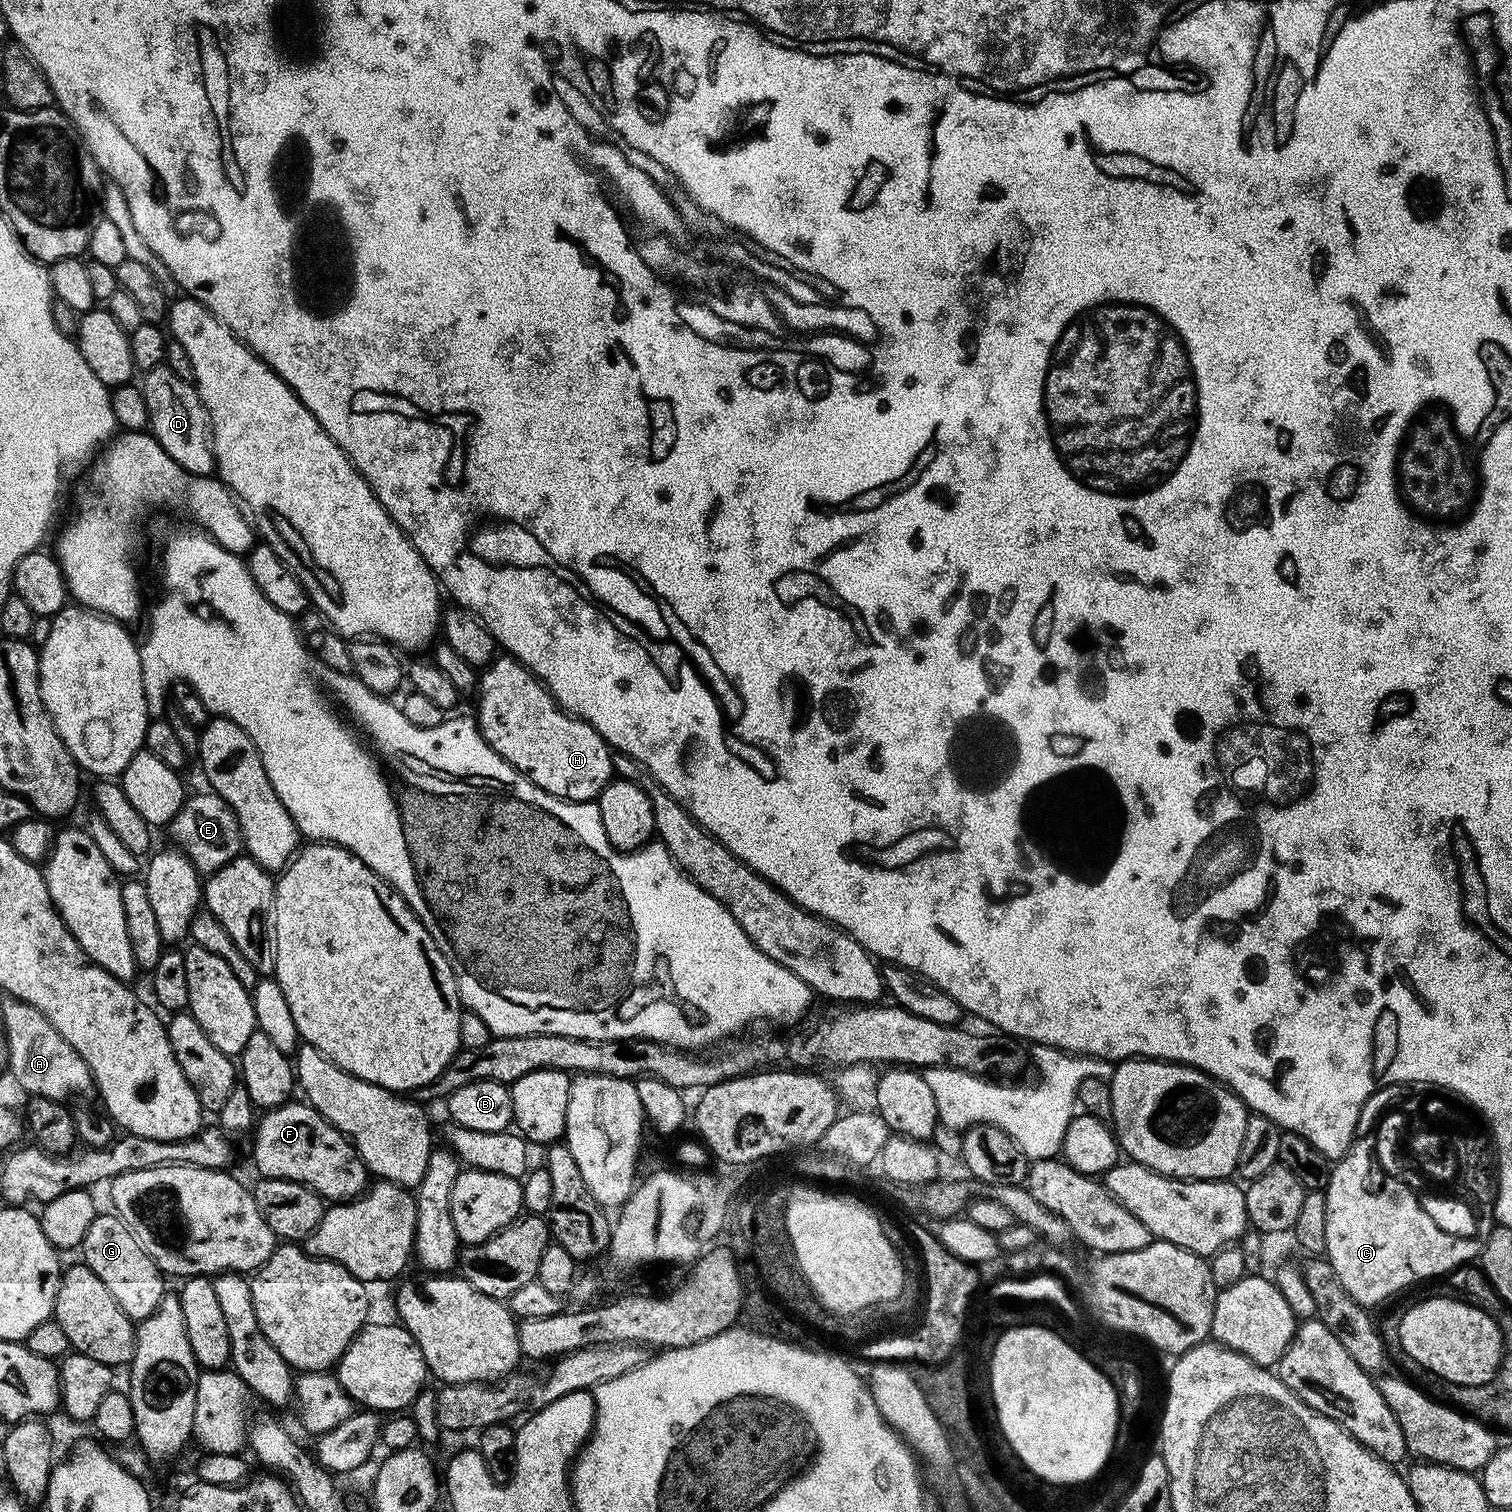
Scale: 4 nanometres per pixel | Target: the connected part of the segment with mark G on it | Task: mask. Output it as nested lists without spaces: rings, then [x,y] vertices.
[[[97,1214],[94,1222],[90,1222],[90,1230],[86,1230],[86,1238],[82,1245],[82,1263],[102,1282],[106,1282],[106,1290],[114,1297],[114,1302],[122,1306],[122,1314],[126,1314],[134,1322],[150,1318],[158,1306],[158,1302],[166,1294],[164,1281],[166,1276],[160,1271],[159,1266],[152,1261],[146,1252],[130,1234],[130,1230],[120,1221],[115,1214]]]

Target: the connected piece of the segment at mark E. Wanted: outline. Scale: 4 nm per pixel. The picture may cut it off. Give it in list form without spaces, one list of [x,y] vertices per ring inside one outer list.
[[[203,791],[185,799],[172,823],[167,825],[166,832],[172,835],[171,843],[191,858],[200,873],[211,874],[244,852],[244,835],[230,805],[218,793]]]

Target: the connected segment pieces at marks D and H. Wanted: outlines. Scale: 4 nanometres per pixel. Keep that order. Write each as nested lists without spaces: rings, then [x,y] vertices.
[[[161,366],[143,373],[142,387],[146,410],[150,410],[150,435],[160,443],[162,450],[166,450],[166,454],[194,478],[213,475],[216,456],[212,453],[212,425],[208,423],[208,411],[196,393],[195,383],[178,378],[174,370]]]
[[[507,654],[497,655],[496,659],[479,673],[479,692],[474,720],[480,729],[480,735],[507,764],[514,765],[531,784],[538,786],[546,794],[566,800],[569,804],[586,804],[595,801],[605,786],[614,779],[613,749],[609,748],[602,734],[598,734],[598,730],[594,730],[594,726],[590,726],[585,720],[564,711],[545,688],[544,683],[525,664],[518,663]]]

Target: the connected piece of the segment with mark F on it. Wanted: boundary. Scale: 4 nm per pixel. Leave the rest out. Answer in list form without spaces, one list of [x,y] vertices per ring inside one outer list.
[[[289,1102],[265,1111],[259,1117],[254,1128],[256,1141],[252,1144],[252,1160],[256,1163],[259,1175],[265,1180],[282,1178],[290,1182],[305,1184],[307,1188],[315,1190],[328,1202],[343,1202],[354,1200],[370,1184],[370,1173],[362,1158],[356,1153],[356,1148],[337,1130],[329,1120],[324,1120],[318,1110],[314,1110],[307,1102]]]

